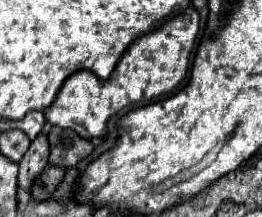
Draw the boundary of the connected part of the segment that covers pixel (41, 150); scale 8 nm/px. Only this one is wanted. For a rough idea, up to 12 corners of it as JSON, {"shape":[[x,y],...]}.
{"shape":[[40,134],[20,160],[18,186],[32,192],[48,166],[50,144]]}

